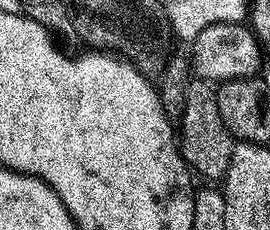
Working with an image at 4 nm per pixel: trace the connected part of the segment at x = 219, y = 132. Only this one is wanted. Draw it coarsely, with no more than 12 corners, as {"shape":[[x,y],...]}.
{"shape":[[190,79],[179,121],[185,163],[224,181],[233,135],[217,88]]}

